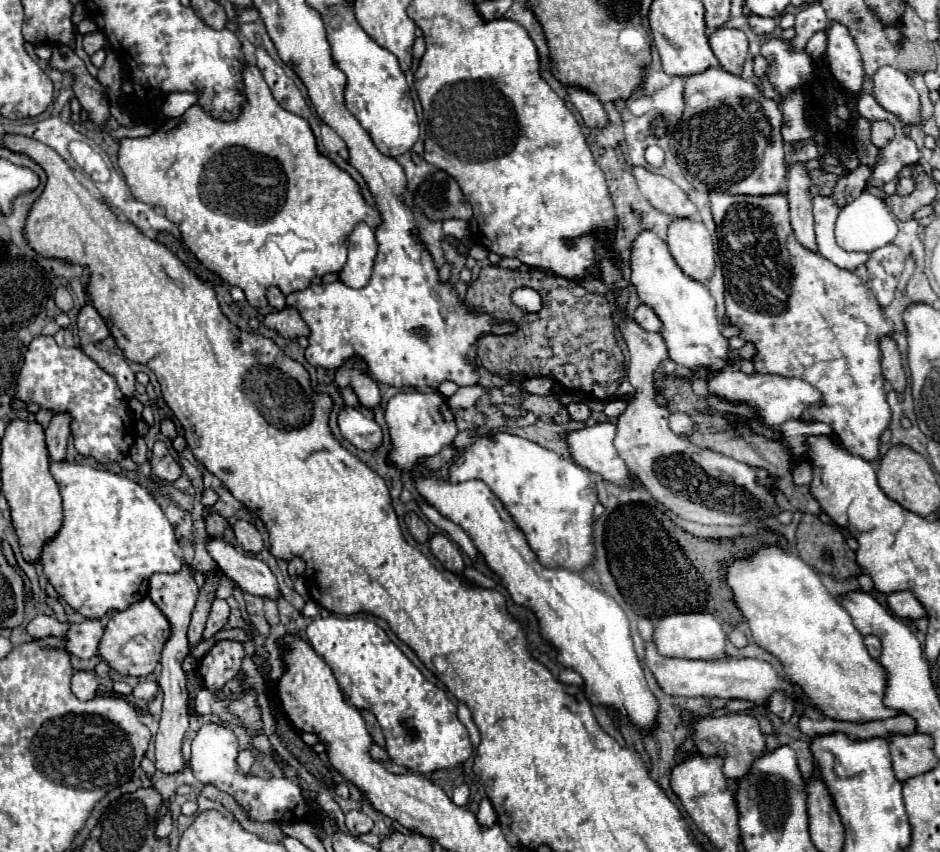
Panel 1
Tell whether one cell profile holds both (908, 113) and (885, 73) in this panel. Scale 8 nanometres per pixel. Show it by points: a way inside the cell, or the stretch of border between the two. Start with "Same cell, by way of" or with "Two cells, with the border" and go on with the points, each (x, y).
Same cell, by way of (895, 93)

